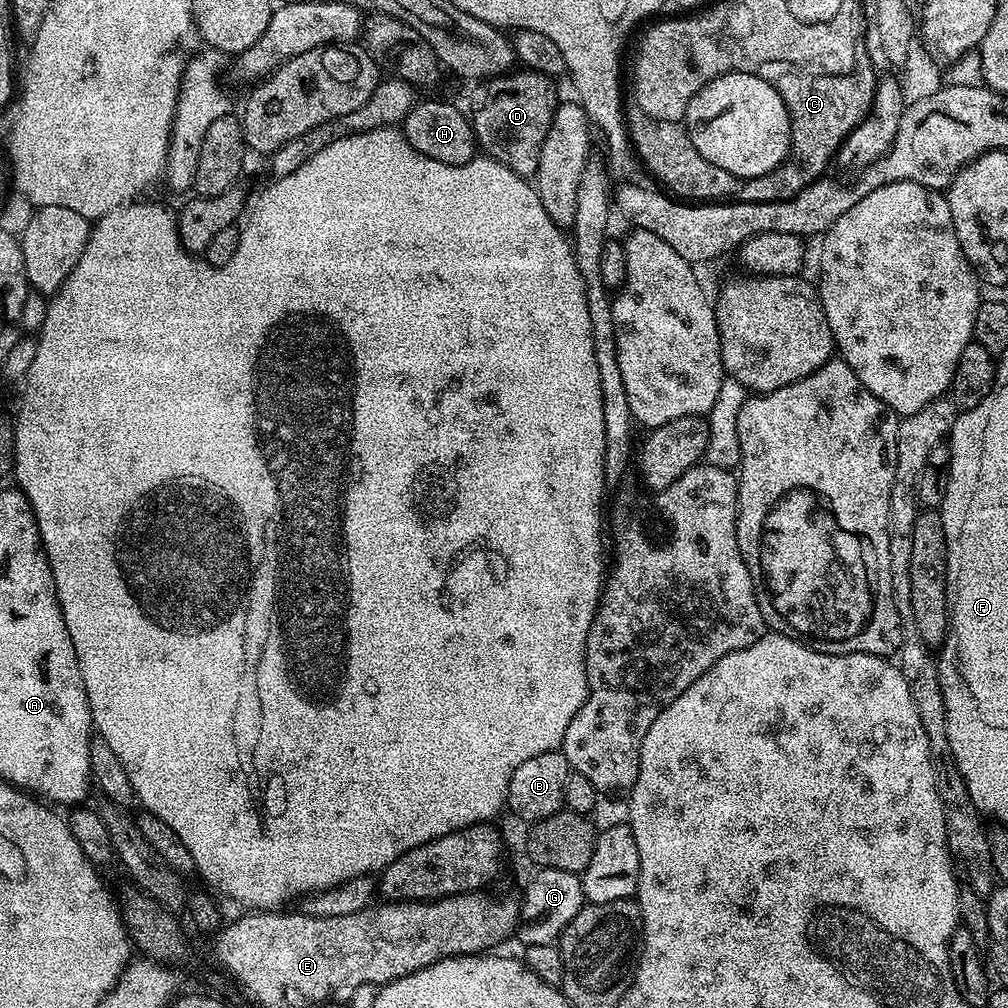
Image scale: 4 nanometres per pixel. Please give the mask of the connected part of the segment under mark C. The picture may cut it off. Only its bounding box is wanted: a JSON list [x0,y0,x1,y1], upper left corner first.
[738,60,876,202]

